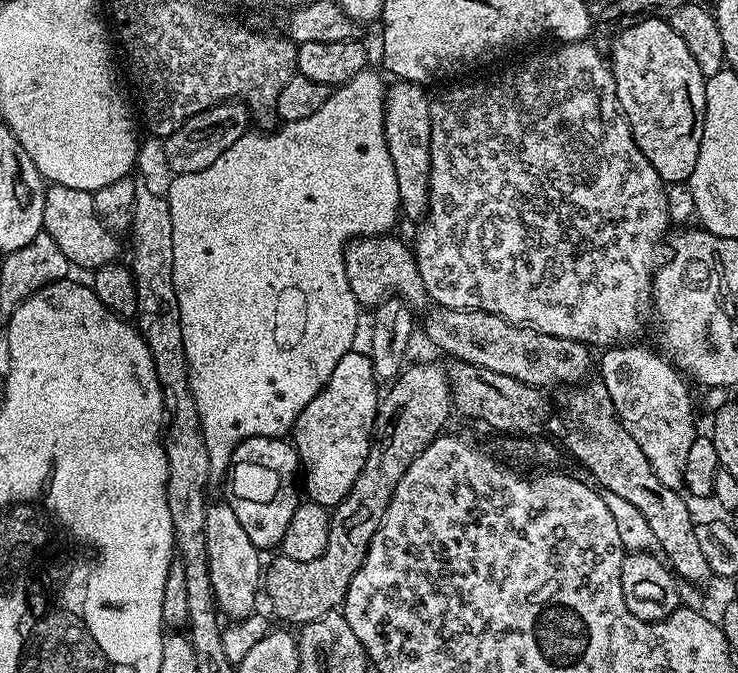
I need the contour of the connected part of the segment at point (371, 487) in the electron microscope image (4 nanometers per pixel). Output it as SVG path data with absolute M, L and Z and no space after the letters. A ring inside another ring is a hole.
M409 363L404 371L387 385L388 393L379 397L376 405L376 423L374 425L374 439L370 450L366 454L366 462L362 466L362 470L358 474L358 478L354 478L354 486L350 490L350 494L343 500L341 504L336 505L330 512L330 538L326 542L326 550L322 554L322 558L314 558L314 562L294 562L294 558L286 558L284 555L277 555L277 560L272 565L267 565L266 571L262 576L262 588L266 593L268 592L268 600L272 603L271 615L277 616L280 620L289 620L293 626L302 624L309 624L314 618L322 618L322 614L327 612L337 611L343 605L346 598L346 590L350 586L350 578L354 578L354 574L358 574L358 570L362 566L362 562L366 558L366 550L370 546L370 542L374 538L374 534L378 530L378 526L382 522L382 518L386 514L386 506L390 506L390 498L394 494L394 490L398 490L398 482L402 482L402 474L406 474L406 470L410 466L410 462L414 458L418 458L418 454L422 454L422 450L426 450L426 446L430 446L430 442L435 440L437 436L445 431L444 423L448 420L448 415L453 415L454 409L452 406L452 384L448 380L447 367L440 364L412 364Z

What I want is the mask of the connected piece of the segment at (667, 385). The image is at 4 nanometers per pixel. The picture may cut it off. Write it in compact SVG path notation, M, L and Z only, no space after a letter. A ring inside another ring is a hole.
M628 346L609 347L601 360L599 357L599 379L610 394L610 402L614 402L616 417L626 426L630 438L638 442L650 470L658 474L658 482L662 482L662 486L683 489L686 457L698 435L692 402L684 386L685 377L663 355L655 356L648 348L624 347Z

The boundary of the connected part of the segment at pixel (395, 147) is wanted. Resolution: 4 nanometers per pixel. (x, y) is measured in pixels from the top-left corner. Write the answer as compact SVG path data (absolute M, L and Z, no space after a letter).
M397 81L385 93L384 133L387 150L398 178L401 213L415 222L423 221L428 214L428 195L430 194L430 122L431 99L427 97L423 85L408 81Z

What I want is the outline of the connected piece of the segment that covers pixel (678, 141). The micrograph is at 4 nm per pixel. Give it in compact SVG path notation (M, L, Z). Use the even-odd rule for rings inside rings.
M667 19L643 20L629 28L619 29L615 33L615 36L616 41L612 44L612 56L610 52L614 86L616 87L616 97L620 103L620 108L624 111L626 122L634 134L634 142L638 146L638 150L642 150L642 154L646 154L650 166L654 166L654 170L660 175L660 179L665 185L683 185L694 174L694 162L698 162L698 150L702 146L702 126L704 125L704 115L706 114L706 86L704 85L706 77L702 74L702 70L698 68L698 64L694 60L694 55L690 54L690 50L686 48L686 43L674 31Z

